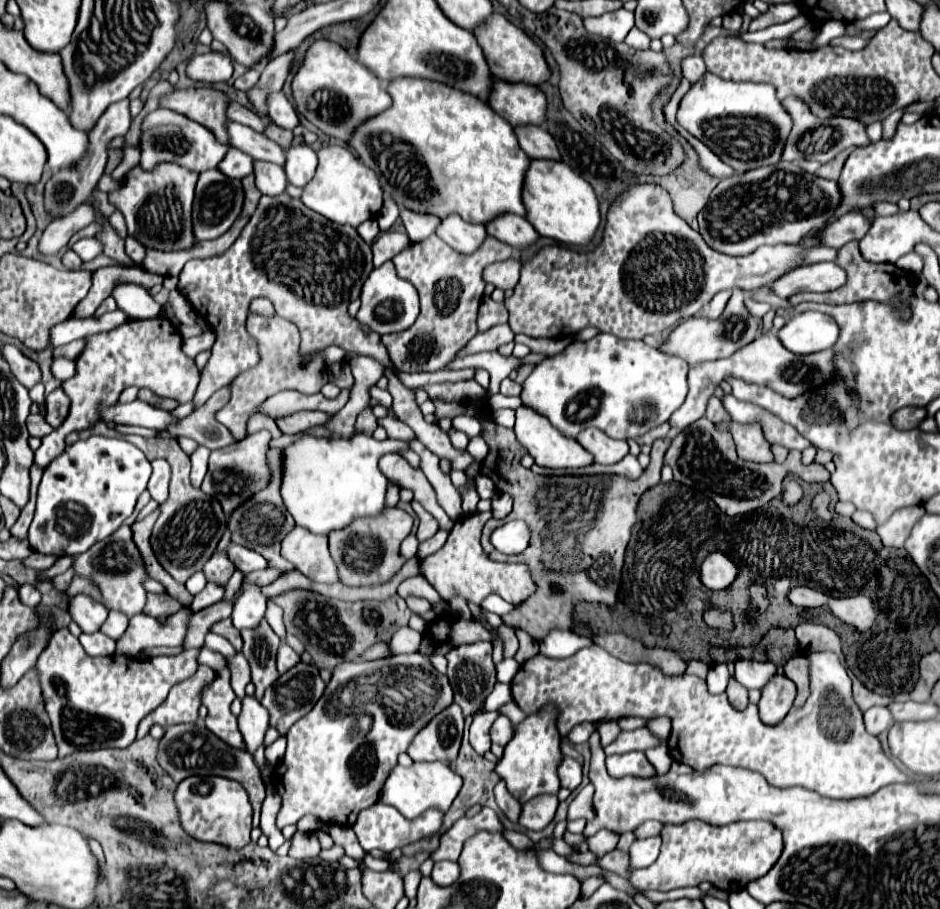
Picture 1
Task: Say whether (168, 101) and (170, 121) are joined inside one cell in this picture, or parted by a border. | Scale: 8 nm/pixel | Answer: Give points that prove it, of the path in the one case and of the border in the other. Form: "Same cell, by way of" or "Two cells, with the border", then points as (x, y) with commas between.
Two cells, with the border (161, 107), (174, 110), (174, 112), (179, 112), (191, 118), (194, 122), (198, 122), (198, 124), (208, 128), (222, 144), (229, 145)

